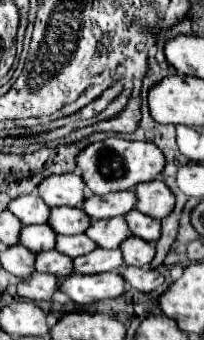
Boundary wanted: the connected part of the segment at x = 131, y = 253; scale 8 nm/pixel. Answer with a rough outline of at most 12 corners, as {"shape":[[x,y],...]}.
{"shape":[[140,237],[120,245],[124,265],[148,265],[154,245]]}

